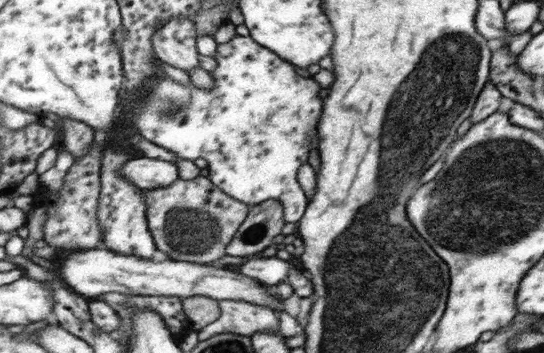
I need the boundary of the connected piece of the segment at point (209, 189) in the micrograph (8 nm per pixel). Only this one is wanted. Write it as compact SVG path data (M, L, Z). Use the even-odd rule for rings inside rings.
M205 173L193 180L179 177L173 185L146 190L143 196L148 205L150 231L158 250L177 261L208 265L222 259L249 214L247 205L234 200Z

